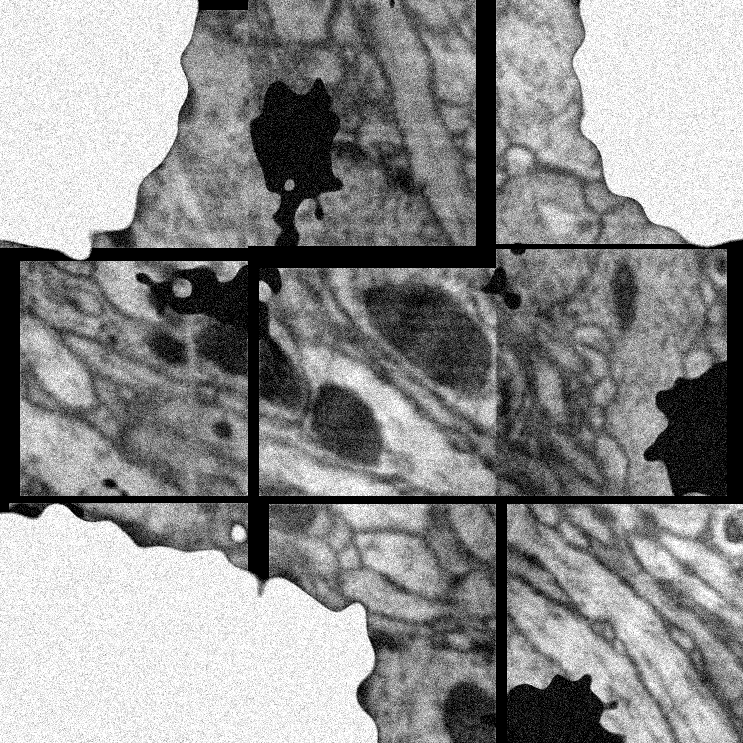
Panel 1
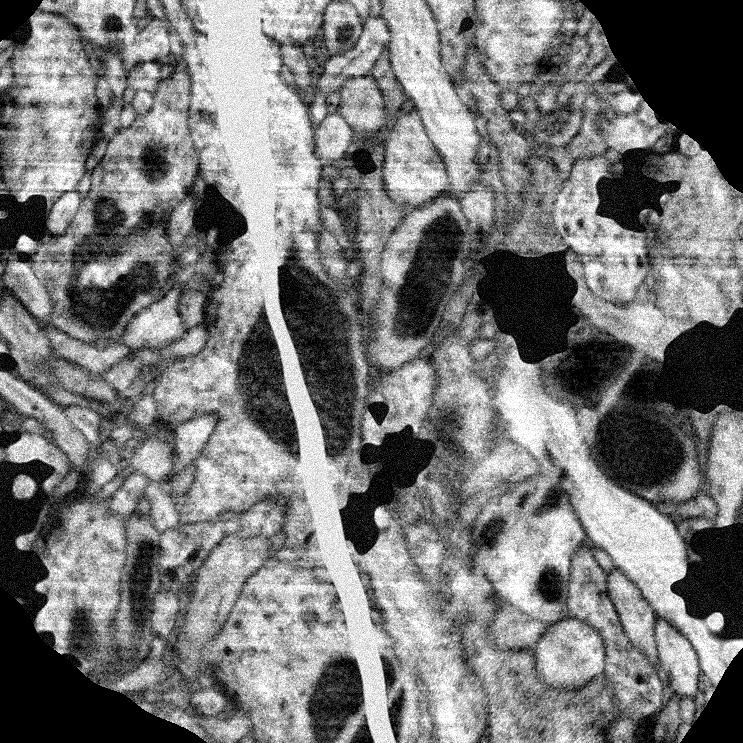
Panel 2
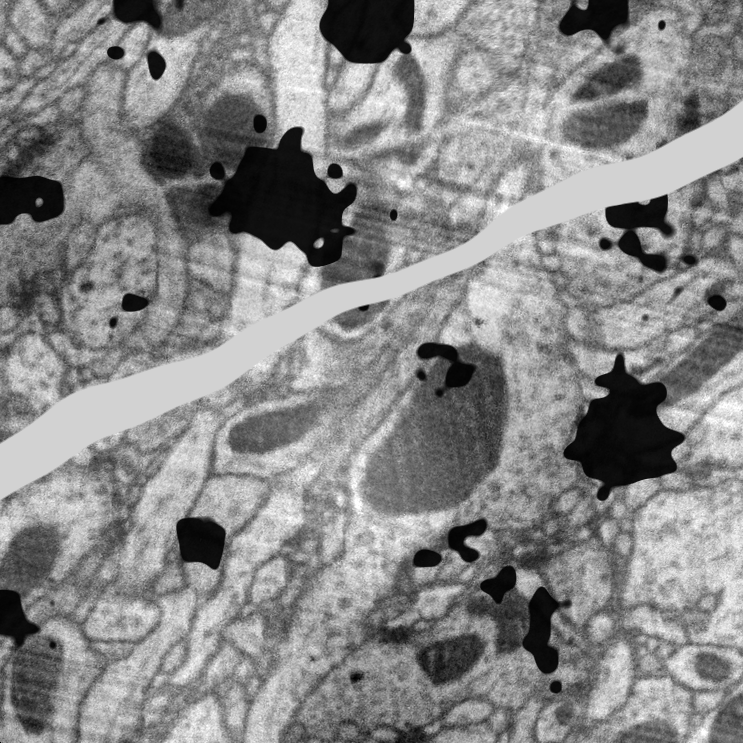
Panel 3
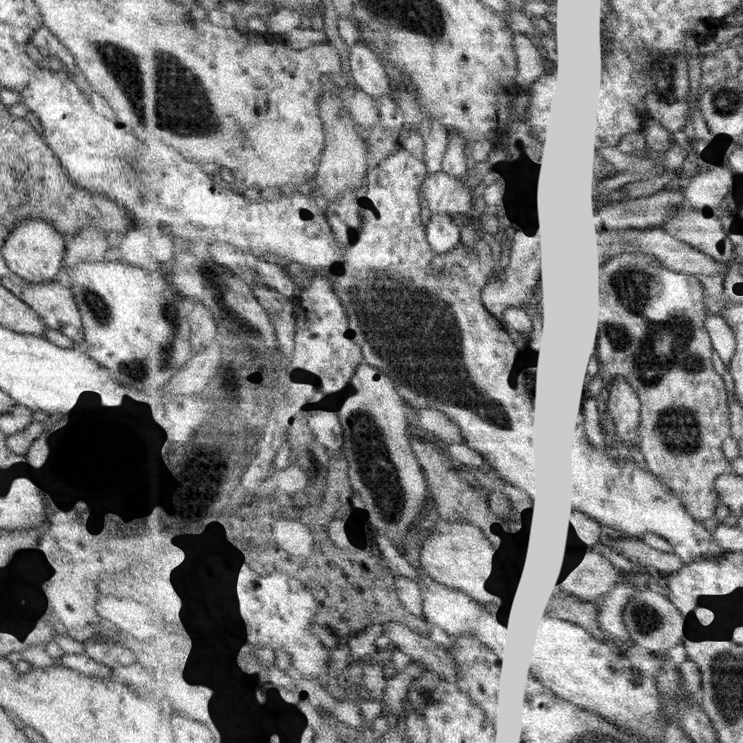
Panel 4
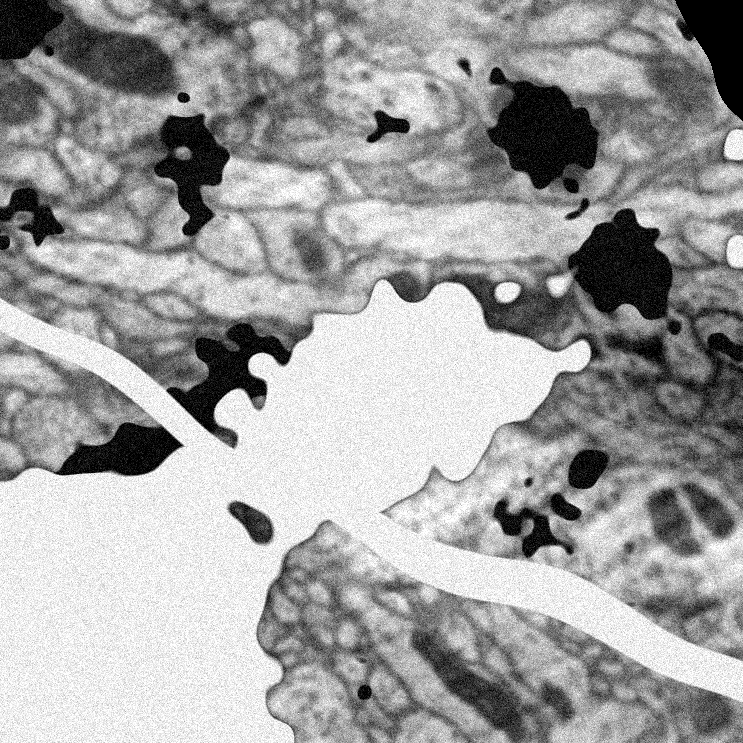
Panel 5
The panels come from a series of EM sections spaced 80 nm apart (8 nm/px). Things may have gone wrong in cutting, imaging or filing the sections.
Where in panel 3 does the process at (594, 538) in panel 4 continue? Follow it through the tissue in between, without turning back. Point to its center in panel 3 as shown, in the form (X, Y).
(270, 582)

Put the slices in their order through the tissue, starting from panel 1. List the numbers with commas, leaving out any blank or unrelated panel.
1, 5, 3, 2, 4

